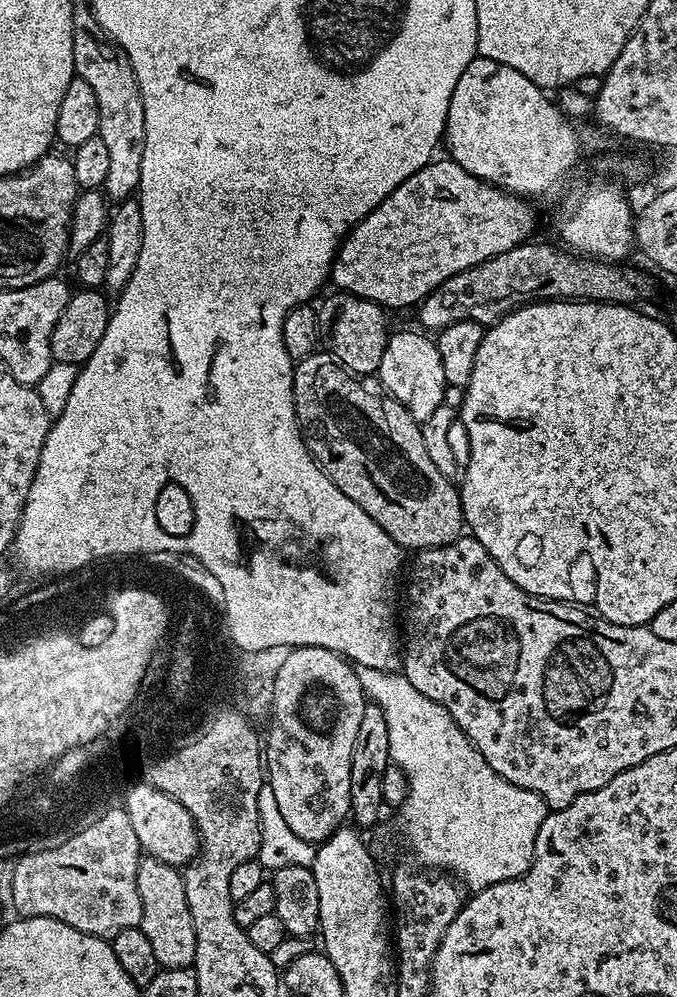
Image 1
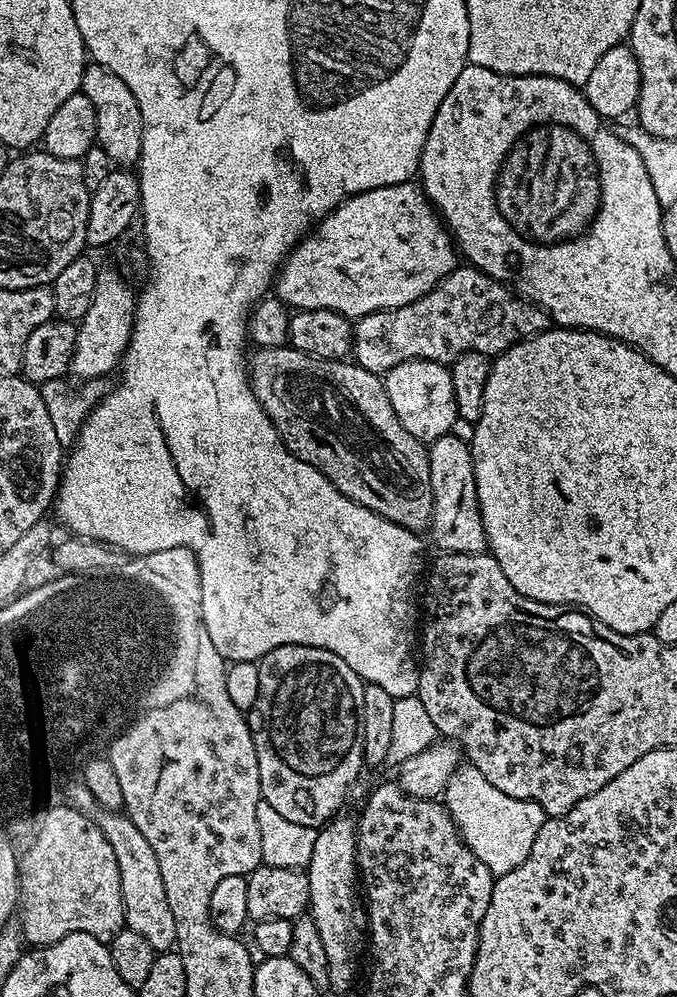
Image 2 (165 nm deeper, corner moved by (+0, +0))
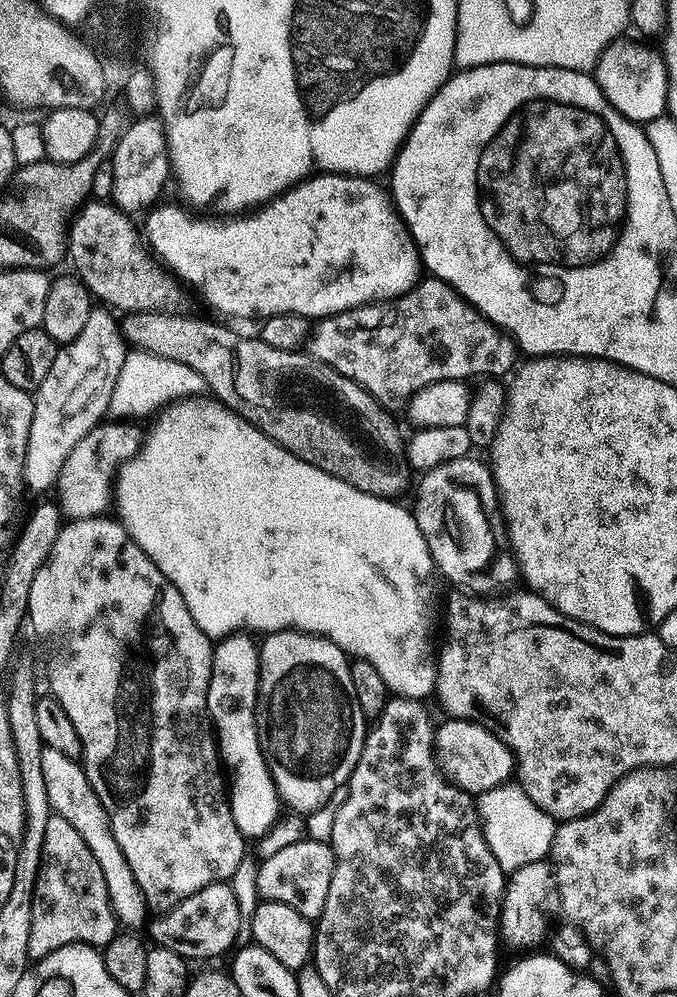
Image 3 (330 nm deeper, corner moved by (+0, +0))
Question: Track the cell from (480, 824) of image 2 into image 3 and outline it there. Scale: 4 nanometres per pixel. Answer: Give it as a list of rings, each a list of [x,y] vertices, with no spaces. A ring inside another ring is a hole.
[[[516,782],[500,784],[494,790],[479,793],[478,815],[488,848],[508,874],[527,864],[544,860],[558,827],[557,821],[542,811]]]

